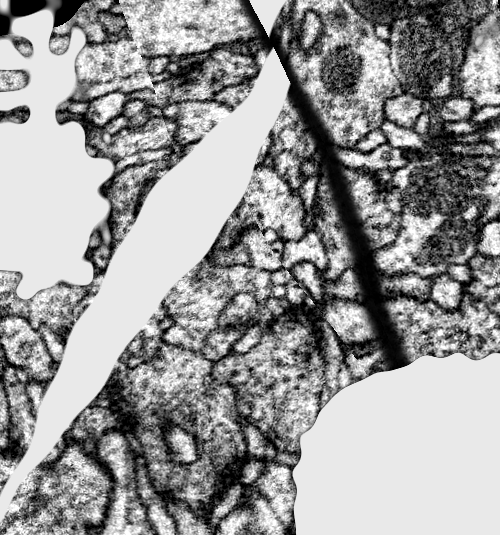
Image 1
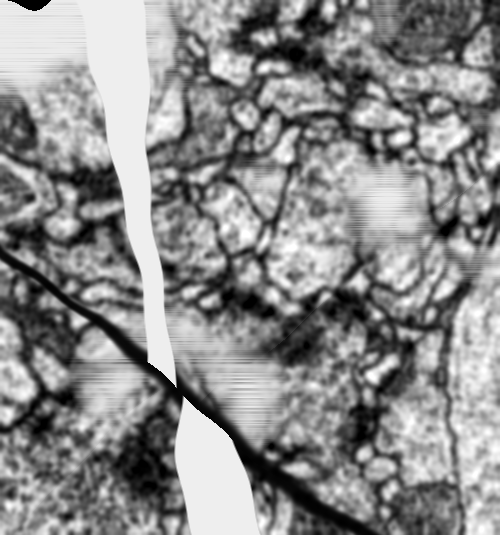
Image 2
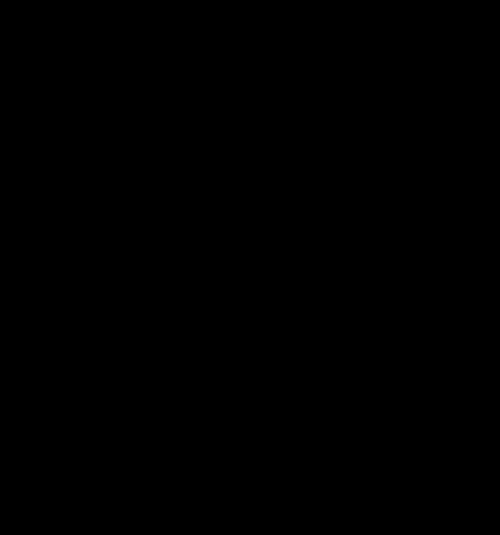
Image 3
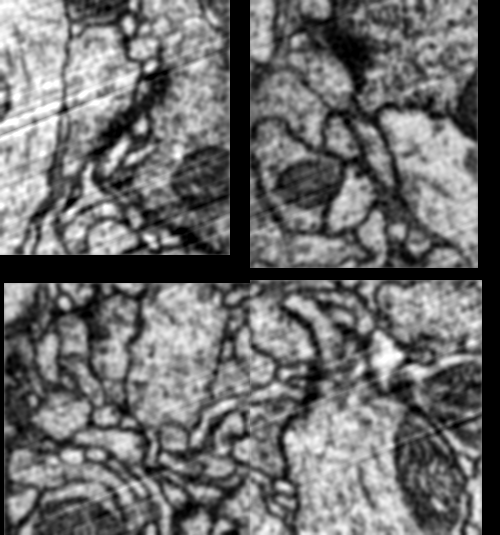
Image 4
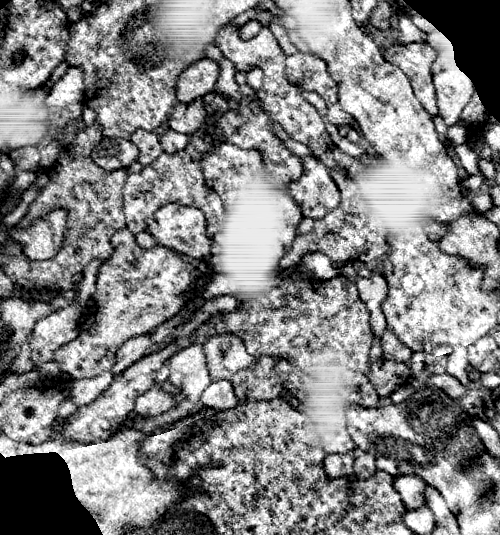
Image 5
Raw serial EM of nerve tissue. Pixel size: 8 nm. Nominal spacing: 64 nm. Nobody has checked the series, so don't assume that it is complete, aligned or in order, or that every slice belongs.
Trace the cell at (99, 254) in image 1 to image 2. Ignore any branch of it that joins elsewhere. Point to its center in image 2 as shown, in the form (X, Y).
(285, 154)

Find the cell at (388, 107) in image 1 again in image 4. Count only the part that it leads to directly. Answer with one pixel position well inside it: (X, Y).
(141, 48)

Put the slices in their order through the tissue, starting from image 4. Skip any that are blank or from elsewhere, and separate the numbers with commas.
4, 2, 5, 1

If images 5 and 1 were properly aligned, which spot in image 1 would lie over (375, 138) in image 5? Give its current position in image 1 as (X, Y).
(199, 44)

